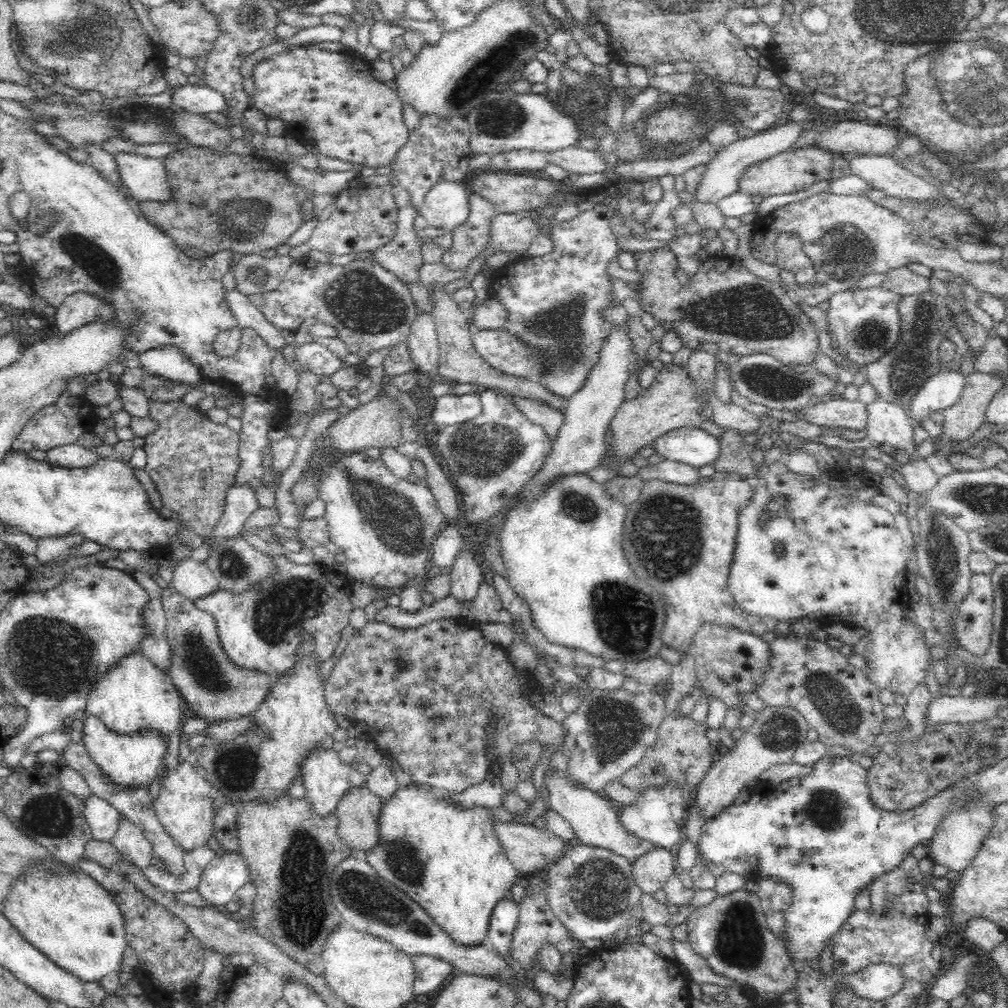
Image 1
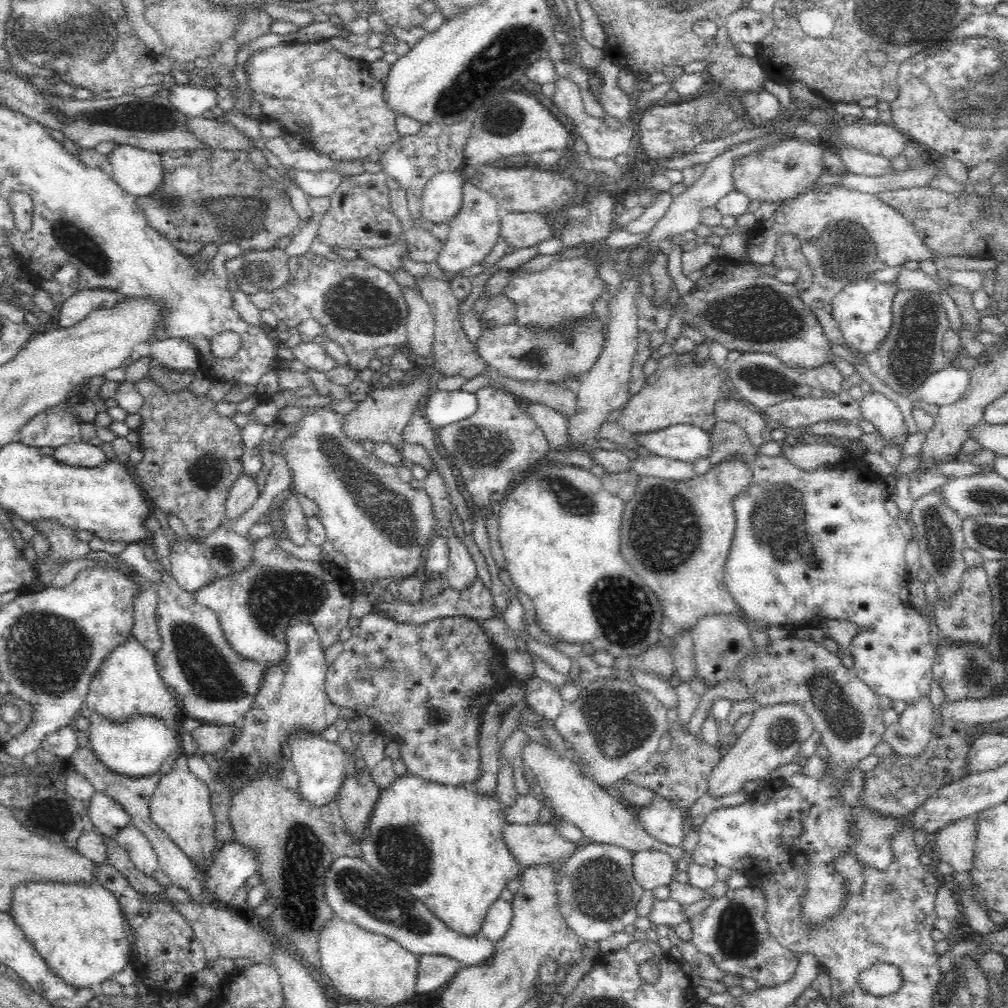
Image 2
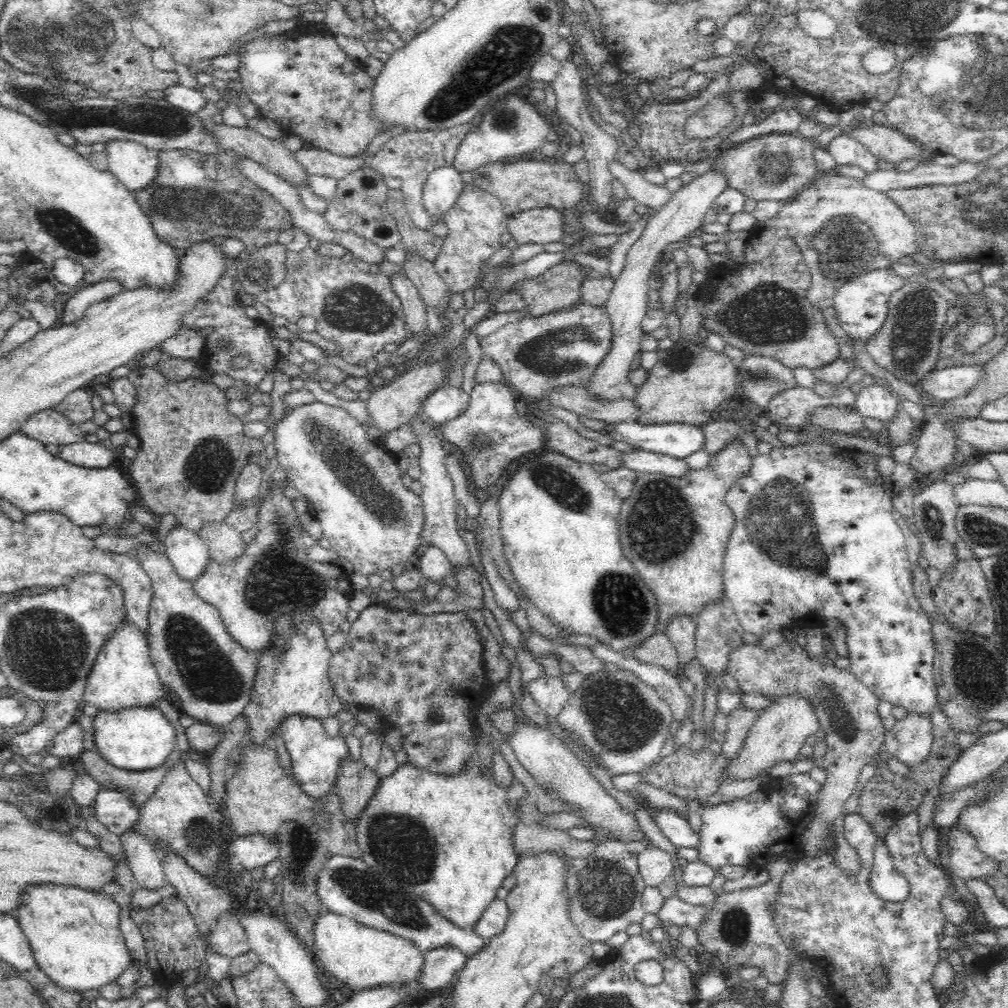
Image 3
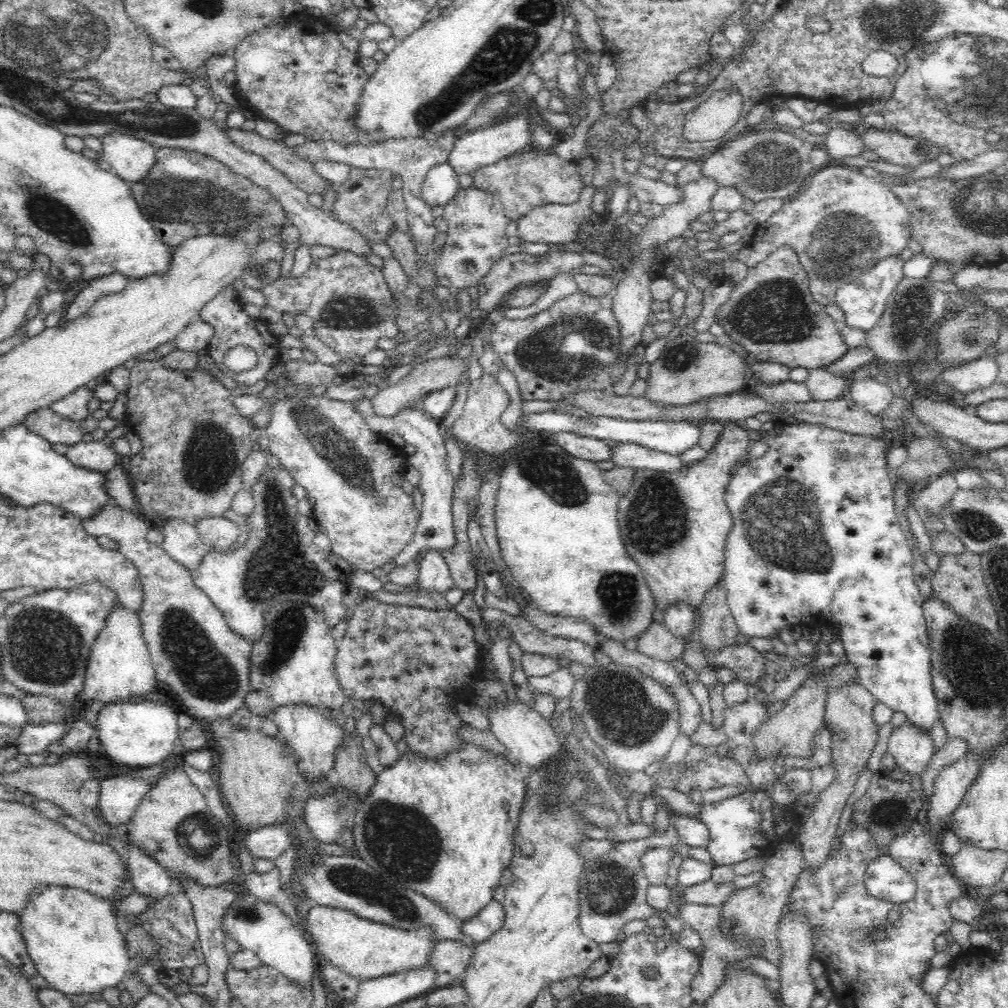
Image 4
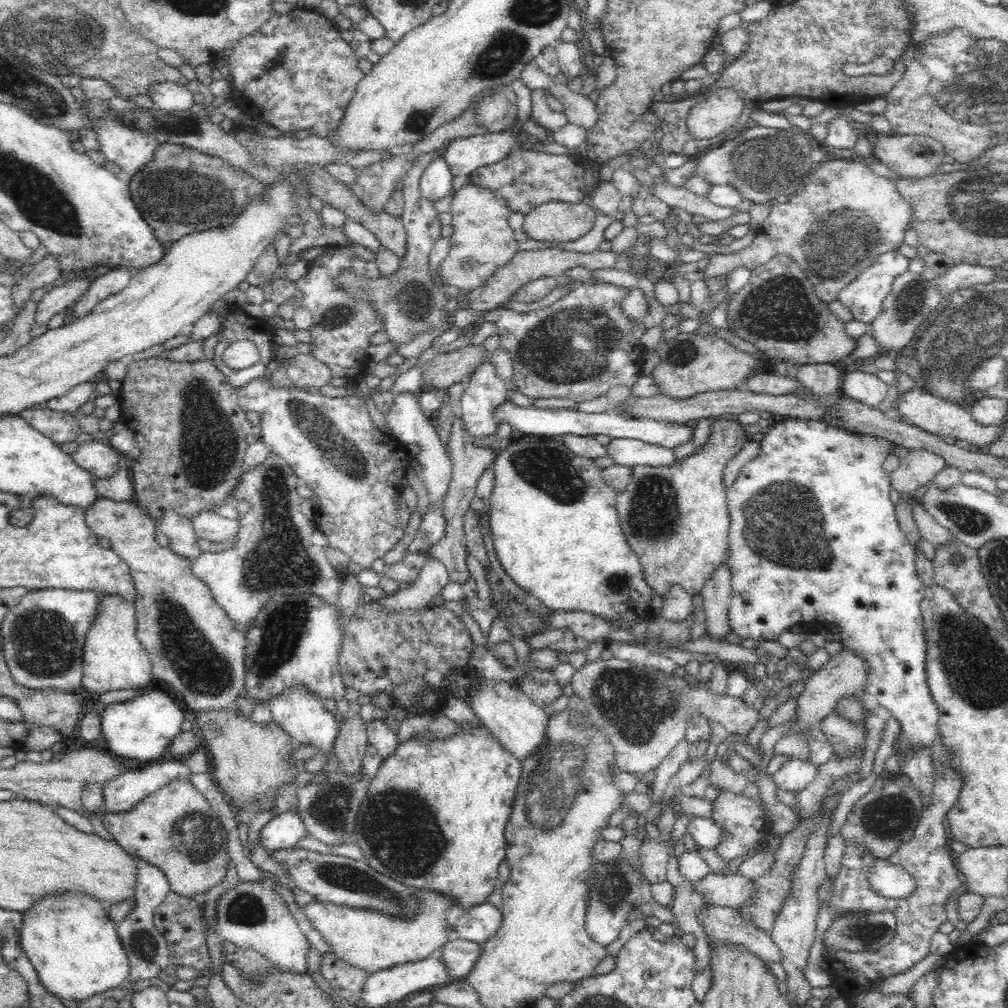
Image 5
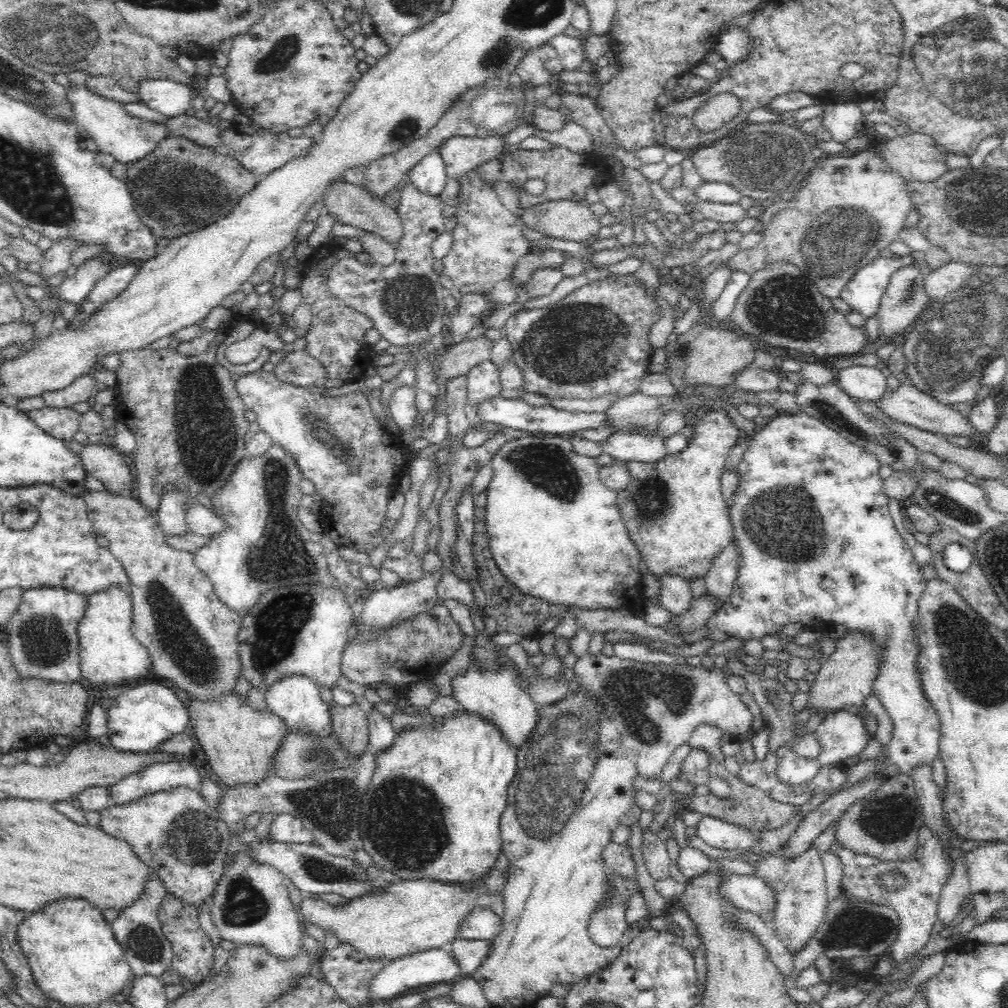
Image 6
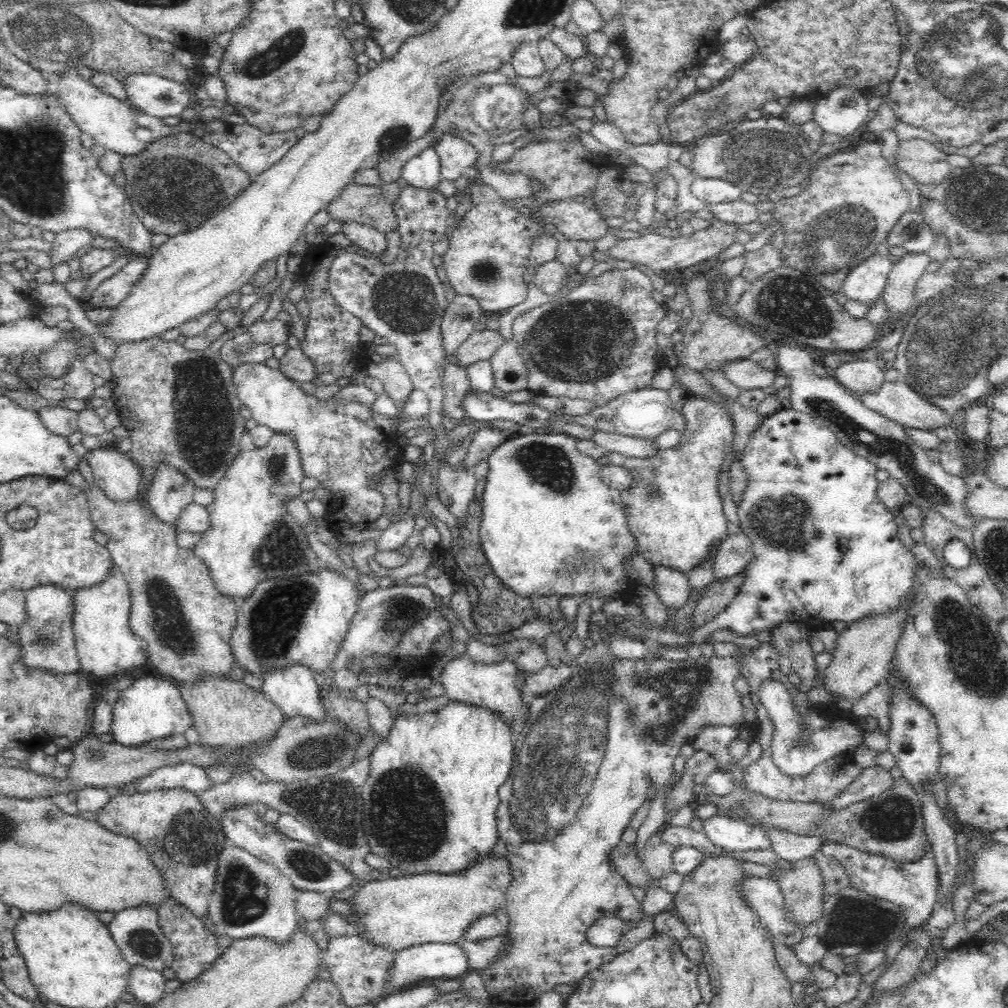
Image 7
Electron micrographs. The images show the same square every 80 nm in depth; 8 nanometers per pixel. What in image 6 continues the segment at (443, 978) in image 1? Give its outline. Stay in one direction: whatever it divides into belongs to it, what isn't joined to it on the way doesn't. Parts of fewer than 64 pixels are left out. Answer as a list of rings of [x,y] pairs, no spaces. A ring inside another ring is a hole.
[[[460,936],[449,944],[451,953],[460,967],[460,978],[471,975],[486,960],[491,949],[491,940],[466,940]]]

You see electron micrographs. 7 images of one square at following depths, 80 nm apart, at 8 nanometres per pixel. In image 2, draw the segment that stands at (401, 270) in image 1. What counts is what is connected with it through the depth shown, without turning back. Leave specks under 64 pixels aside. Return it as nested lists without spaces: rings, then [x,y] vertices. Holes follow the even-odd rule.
[[[403,234],[402,239],[396,242],[396,244],[376,246],[376,248],[360,246],[360,248],[356,248],[356,251],[361,259],[376,265],[377,268],[385,272],[394,272],[396,269],[402,268],[400,256],[402,256],[402,254],[408,256],[408,249],[406,249]]]

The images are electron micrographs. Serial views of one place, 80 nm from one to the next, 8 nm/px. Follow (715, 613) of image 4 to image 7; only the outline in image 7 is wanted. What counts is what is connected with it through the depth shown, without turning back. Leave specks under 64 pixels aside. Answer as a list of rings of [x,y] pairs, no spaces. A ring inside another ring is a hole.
[[[741,529],[731,532],[721,542],[713,564],[715,580],[726,580],[744,570],[753,558],[753,546],[748,535]]]

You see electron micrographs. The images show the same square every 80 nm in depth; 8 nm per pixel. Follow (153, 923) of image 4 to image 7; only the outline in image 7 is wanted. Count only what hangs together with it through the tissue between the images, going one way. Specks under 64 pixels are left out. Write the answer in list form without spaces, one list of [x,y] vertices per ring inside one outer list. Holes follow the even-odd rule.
[[[173,899],[167,900],[157,909],[158,924],[172,945],[173,962],[170,967],[176,978],[182,982],[196,978],[218,958],[221,948],[217,942],[217,937],[186,906]]]

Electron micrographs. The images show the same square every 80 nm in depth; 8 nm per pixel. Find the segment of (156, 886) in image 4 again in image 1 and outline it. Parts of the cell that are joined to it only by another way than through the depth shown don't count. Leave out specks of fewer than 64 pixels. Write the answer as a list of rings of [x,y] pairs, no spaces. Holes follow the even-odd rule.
[[[124,817],[110,844],[128,861],[144,870],[153,865],[153,850],[150,841],[136,823]]]

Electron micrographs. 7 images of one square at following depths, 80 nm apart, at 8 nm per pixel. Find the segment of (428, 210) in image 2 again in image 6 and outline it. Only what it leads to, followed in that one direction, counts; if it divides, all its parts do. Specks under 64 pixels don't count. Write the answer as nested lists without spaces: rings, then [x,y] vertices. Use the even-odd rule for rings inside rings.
[[[438,150],[431,151],[413,165],[407,173],[406,181],[414,184],[418,191],[439,198],[448,179]]]

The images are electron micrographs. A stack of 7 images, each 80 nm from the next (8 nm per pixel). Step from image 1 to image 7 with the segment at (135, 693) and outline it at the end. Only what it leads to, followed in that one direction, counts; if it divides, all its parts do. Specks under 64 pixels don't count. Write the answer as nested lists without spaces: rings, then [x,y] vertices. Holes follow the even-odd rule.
[[[110,566],[102,582],[88,588],[72,589],[73,636],[79,671],[86,676],[106,678],[118,672],[131,673],[148,663],[147,643],[130,627],[131,596],[124,575]]]

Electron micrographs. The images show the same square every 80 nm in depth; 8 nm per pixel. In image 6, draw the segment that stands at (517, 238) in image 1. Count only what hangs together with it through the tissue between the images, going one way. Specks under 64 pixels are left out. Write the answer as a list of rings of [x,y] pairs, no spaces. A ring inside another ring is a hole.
[[[548,201],[528,209],[520,208],[526,227],[553,238],[583,244],[596,237],[601,228],[600,215],[590,212],[584,201]]]

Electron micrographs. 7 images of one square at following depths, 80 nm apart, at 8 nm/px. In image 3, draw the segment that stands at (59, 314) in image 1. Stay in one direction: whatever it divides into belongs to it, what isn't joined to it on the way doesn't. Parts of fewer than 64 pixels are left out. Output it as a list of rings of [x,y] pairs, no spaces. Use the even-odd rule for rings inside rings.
[[[116,279],[100,280],[100,282],[86,285],[82,288],[77,288],[76,292],[68,298],[64,314],[62,314],[63,324],[70,324],[76,322],[79,318],[84,316],[84,313],[96,301],[110,298],[114,294],[124,291],[122,283],[118,283]]]

